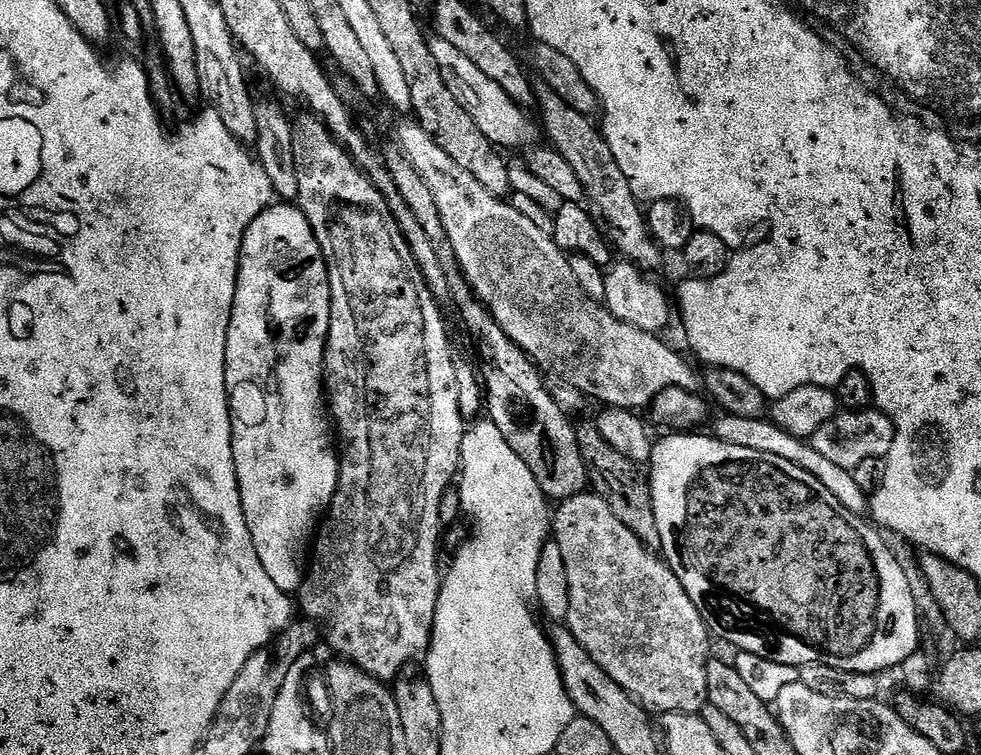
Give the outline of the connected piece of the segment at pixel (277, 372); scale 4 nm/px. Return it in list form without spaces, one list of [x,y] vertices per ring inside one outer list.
[[[276,202],[272,207],[260,212],[254,222],[246,230],[242,238],[238,278],[234,290],[234,306],[230,314],[230,326],[226,338],[226,390],[228,391],[228,409],[232,415],[232,449],[234,450],[234,466],[238,474],[238,486],[242,498],[242,510],[246,514],[246,526],[250,530],[250,538],[254,542],[254,550],[258,550],[258,558],[266,574],[270,574],[270,582],[278,586],[278,590],[289,594],[299,593],[302,582],[310,567],[310,549],[318,532],[322,517],[332,505],[334,494],[340,481],[340,453],[338,440],[334,435],[334,421],[326,403],[326,385],[324,383],[324,351],[328,345],[328,331],[332,317],[332,287],[328,277],[328,267],[324,261],[322,250],[318,246],[318,238],[306,218],[306,214],[292,202]]]

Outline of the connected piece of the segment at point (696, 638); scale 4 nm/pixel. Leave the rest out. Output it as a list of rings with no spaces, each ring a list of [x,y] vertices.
[[[582,491],[557,508],[560,509],[554,512],[554,543],[562,546],[566,576],[570,578],[570,614],[566,627],[594,662],[645,708],[657,708],[660,714],[699,713],[708,703],[708,651],[714,640],[698,606],[694,606],[674,570],[628,529],[595,491]]]

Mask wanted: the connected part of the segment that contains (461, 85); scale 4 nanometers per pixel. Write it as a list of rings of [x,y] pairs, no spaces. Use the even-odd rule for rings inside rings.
[[[433,35],[429,39],[428,45],[430,54],[434,54],[434,62],[438,62],[438,70],[442,70],[442,82],[446,82],[446,86],[450,86],[450,94],[454,94],[454,98],[458,98],[458,102],[462,102],[466,114],[470,114],[470,118],[474,118],[478,130],[482,130],[482,134],[486,134],[486,138],[491,144],[501,150],[507,150],[507,148],[523,150],[537,143],[537,121],[535,119],[532,121],[528,117],[529,113],[521,108],[518,102],[514,102],[514,98],[510,94],[506,94],[506,90],[502,90],[502,86],[498,82],[494,82],[494,78],[482,74],[482,70],[478,70],[478,66],[474,66],[474,62],[470,62],[470,58],[466,58],[466,54],[460,53],[451,42],[446,42],[446,38]]]

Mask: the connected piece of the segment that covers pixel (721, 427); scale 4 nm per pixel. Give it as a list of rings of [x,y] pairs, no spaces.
[[[727,414],[721,415],[719,418],[721,420],[717,422],[716,429],[714,429],[716,439],[726,442],[730,446],[743,446],[746,450],[774,454],[774,458],[786,458],[786,462],[794,462],[794,466],[806,470],[806,474],[814,474],[814,478],[818,478],[822,482],[822,486],[826,486],[826,490],[830,490],[830,494],[834,494],[834,498],[838,498],[838,502],[842,502],[842,506],[846,506],[846,510],[861,514],[869,511],[869,493],[864,492],[862,486],[858,486],[851,471],[838,466],[835,462],[830,462],[825,455],[818,454],[818,450],[814,450],[807,439],[794,434],[786,434],[786,430],[782,430],[768,418],[738,418]]]

